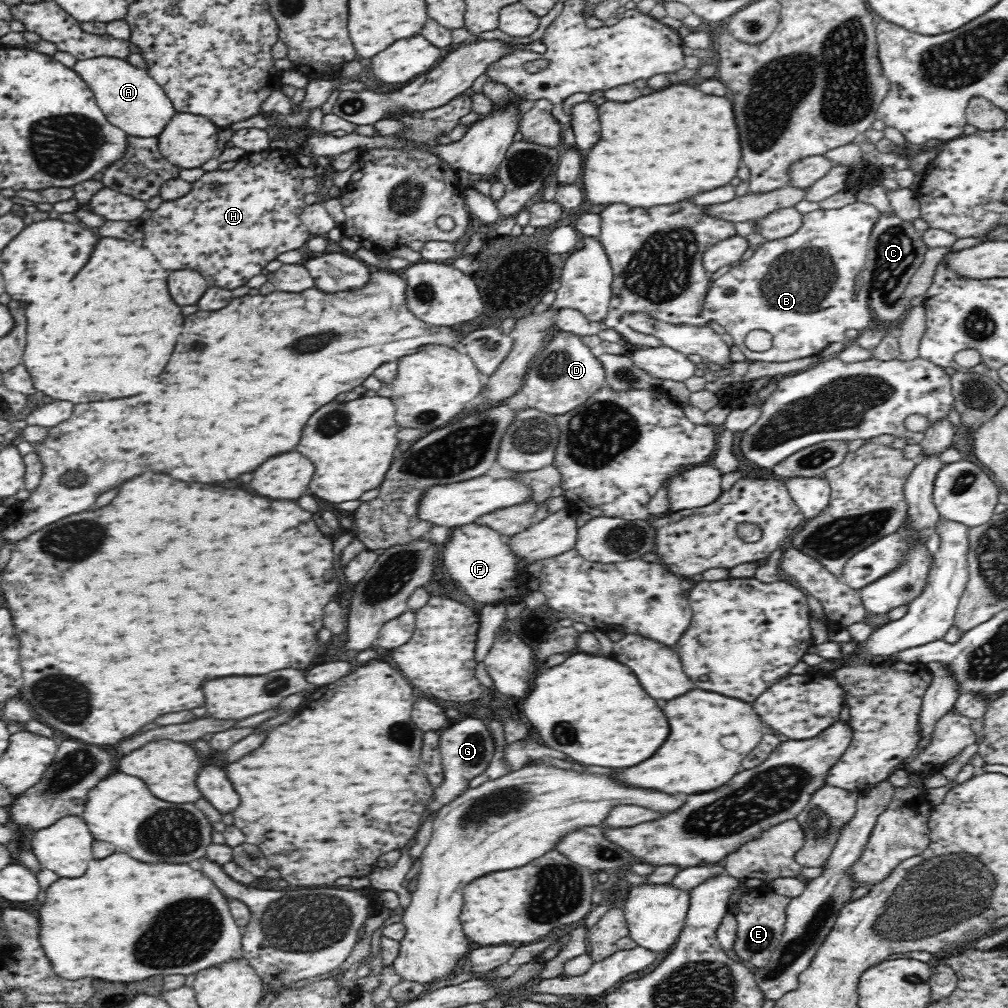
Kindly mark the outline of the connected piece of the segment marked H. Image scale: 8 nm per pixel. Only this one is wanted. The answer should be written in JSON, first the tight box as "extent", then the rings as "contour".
{"extent":[143,149,313,290],"contour":[[[272,149],[260,151],[259,153],[246,154],[246,157],[238,160],[237,165],[231,169],[216,169],[206,171],[200,179],[191,183],[191,189],[188,194],[182,195],[172,201],[162,201],[156,210],[152,211],[152,216],[143,222],[144,246],[158,258],[164,270],[194,270],[198,271],[208,281],[208,286],[218,287],[226,290],[236,290],[235,288],[246,285],[253,277],[261,274],[270,262],[277,260],[280,254],[290,250],[299,250],[304,244],[307,245],[313,234],[306,229],[301,219],[301,212],[306,206],[304,197],[307,192],[303,187],[303,176],[300,171],[302,168],[297,164],[296,158],[285,149]]]}

